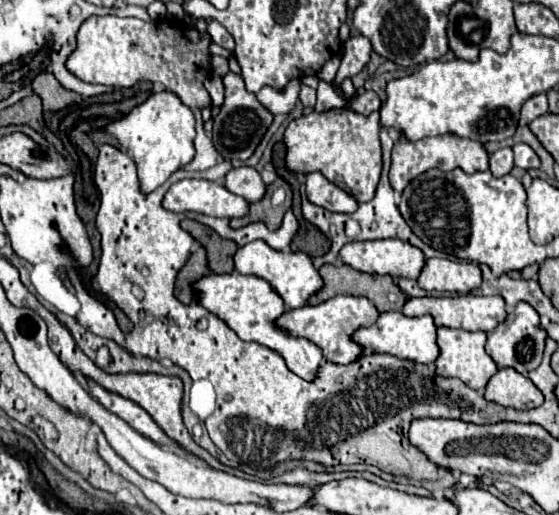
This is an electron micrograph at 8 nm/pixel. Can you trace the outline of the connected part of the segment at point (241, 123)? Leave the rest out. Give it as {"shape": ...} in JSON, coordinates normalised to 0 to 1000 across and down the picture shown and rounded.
{"shape":[[[408,140],[397,151],[397,159],[401,159],[401,171],[404,171],[404,194],[397,202],[394,221],[383,229],[379,280],[401,311],[433,311],[433,315],[440,315],[454,299],[458,283],[465,280],[469,264],[476,260],[479,245],[487,241],[490,225],[462,198],[458,183],[451,183],[436,171],[436,159],[433,159],[429,144]]]}

